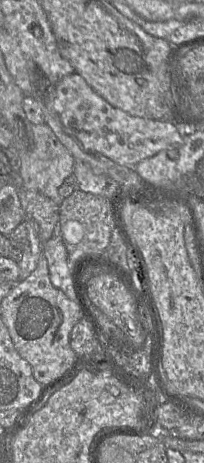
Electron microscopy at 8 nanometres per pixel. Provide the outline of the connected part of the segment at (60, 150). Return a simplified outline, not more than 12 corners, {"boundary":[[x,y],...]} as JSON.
{"boundary":[[47,124],[19,154],[19,189],[60,206],[75,159]]}

